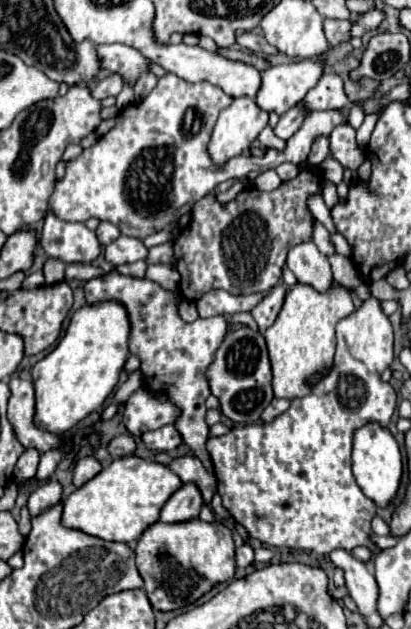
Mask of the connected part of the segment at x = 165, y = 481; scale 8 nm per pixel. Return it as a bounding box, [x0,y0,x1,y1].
[61,455,181,541]

